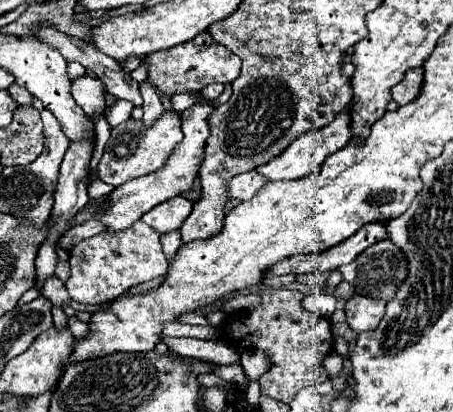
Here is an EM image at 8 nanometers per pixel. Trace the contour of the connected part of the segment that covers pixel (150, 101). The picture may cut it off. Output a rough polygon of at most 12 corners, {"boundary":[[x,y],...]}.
{"boundary":[[141,82],[143,124],[153,126],[163,116],[157,92],[149,82]]}

